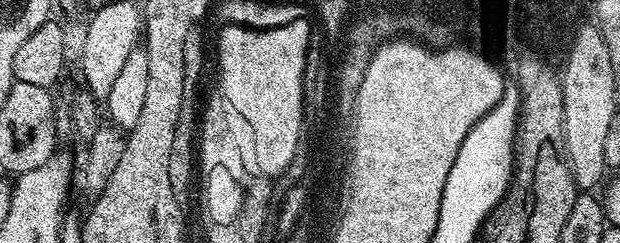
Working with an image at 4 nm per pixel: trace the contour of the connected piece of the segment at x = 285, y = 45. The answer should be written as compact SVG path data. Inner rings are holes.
M307 17L297 18L295 22L289 23L287 26L277 26L275 29L248 29L241 25L224 24L219 30L219 79L217 85L225 89L225 99L234 102L237 107L238 114L249 123L249 128L253 133L255 140L255 149L257 164L264 175L270 179L278 178L287 168L290 167L291 161L294 159L295 148L298 147L300 141L299 129L303 125L303 70L306 67L307 45L312 42L313 27L310 25Z

